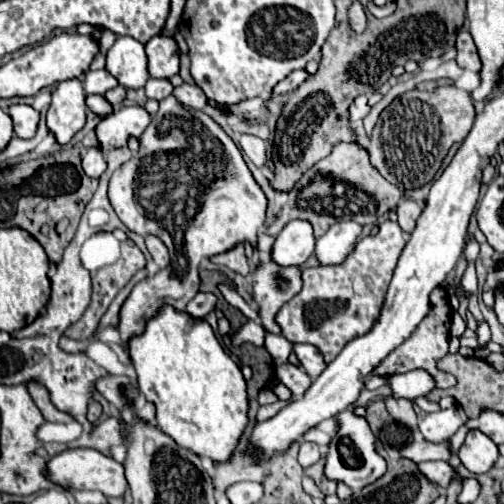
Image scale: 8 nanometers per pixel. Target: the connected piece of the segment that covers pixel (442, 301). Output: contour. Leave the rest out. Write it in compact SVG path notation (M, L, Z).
M437 287L431 292L429 297L431 303L431 309L429 310L427 317L421 321L421 325L417 327L417 335L411 335L401 347L397 347L391 355L388 355L379 367L376 367L371 373L373 375L395 375L395 373L405 373L405 371L411 371L411 369L425 369L429 371L435 379L437 379L437 387L441 389L447 389L447 387L453 387L455 385L455 377L445 373L445 371L439 371L437 369L437 361L441 357L447 355L447 341L449 341L449 315L451 315L451 307L449 307L449 301L447 301L447 291L443 287Z

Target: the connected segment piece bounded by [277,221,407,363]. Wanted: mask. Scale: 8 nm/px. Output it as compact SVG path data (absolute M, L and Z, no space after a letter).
M393 221L379 225L377 235L363 237L351 255L339 265L317 265L301 269L303 289L277 313L281 335L291 343L315 345L327 363L331 363L345 343L365 335L379 315L391 275L407 239Z

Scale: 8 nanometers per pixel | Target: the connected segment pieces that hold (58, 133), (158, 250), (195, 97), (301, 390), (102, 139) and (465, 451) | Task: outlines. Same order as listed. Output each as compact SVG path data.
M69 79L53 91L47 111L47 127L59 145L67 145L71 137L85 125L85 91L79 79Z
M147 235L147 237L145 237L145 245L147 245L153 261L155 261L161 269L167 267L167 263L169 263L169 251L167 251L165 243L163 243L157 235Z
M183 83L181 87L177 87L173 91L173 95L187 107L191 109L203 109L207 105L207 97L205 93L197 87L197 85L189 85L189 83Z
M283 363L275 369L277 373L277 379L287 385L293 393L293 399L301 399L307 391L307 387L311 385L311 377L301 369L301 367L295 367L291 363Z
M129 105L113 111L111 115L103 117L95 127L97 143L101 149L109 147L127 147L129 137L139 139L141 133L147 129L151 117L143 107Z
M471 429L457 455L471 473L487 473L497 461L499 451L497 445L485 433Z

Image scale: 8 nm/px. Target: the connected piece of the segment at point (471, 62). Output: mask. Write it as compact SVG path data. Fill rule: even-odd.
M463 25L459 31L457 31L457 39L455 39L455 49L457 49L457 65L461 69L469 69L469 71L479 71L481 69L481 61L479 61L479 55L477 55L477 47L467 31L467 27Z

